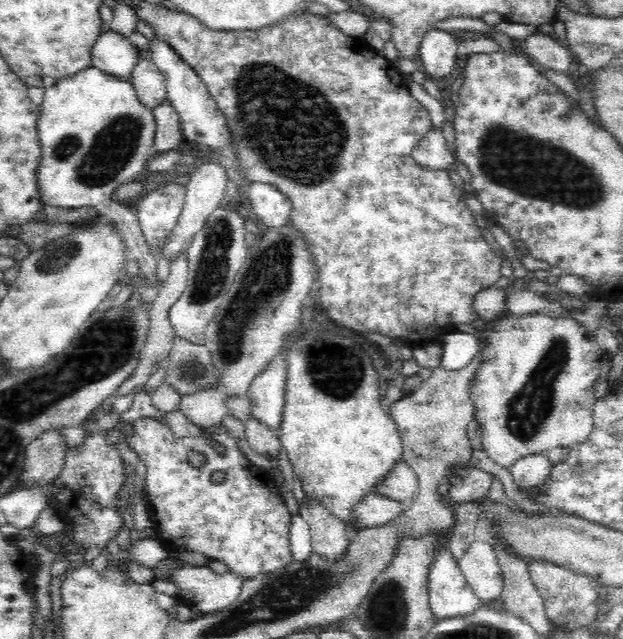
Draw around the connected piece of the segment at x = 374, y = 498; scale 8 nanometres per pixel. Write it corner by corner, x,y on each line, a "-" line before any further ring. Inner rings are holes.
369,493
352,508
352,514
354,514
356,524
366,529
389,524
407,510
403,508
400,501
378,493

